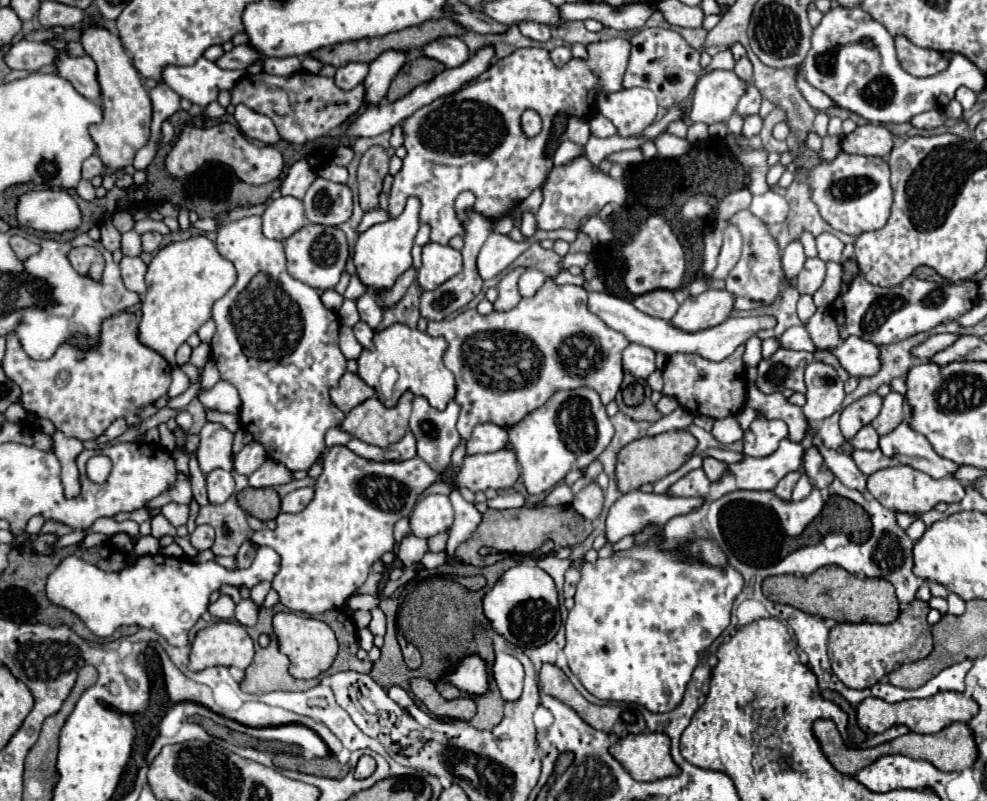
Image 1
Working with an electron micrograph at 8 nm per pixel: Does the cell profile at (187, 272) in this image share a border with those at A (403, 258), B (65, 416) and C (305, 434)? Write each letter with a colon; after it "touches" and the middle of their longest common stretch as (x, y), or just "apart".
A: apart
B: touches (150, 347)
C: touches (232, 285)

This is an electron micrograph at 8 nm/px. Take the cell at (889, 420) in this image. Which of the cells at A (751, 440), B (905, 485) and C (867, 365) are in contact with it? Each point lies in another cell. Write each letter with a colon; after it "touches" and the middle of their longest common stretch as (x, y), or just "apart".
A: apart
B: apart
C: apart

